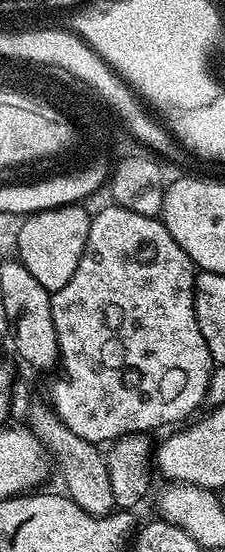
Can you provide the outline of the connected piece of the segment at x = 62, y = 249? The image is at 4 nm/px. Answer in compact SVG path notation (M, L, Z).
M56 207L29 214L21 226L16 258L28 273L32 273L32 277L36 277L36 281L40 281L40 285L44 285L46 291L53 293L64 289L72 273L76 273L76 265L80 265L92 218L91 212L86 212L84 207Z

